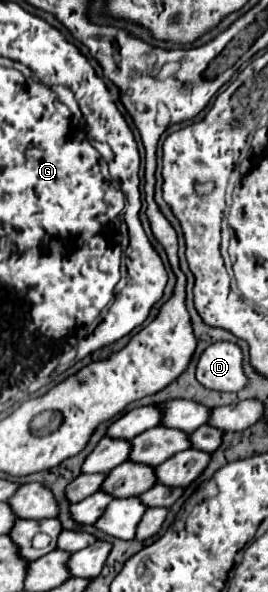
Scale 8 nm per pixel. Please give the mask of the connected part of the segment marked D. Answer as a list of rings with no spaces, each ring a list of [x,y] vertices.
[[[215,342],[199,356],[195,378],[209,390],[239,392],[247,378],[241,368],[241,348],[233,342]]]

